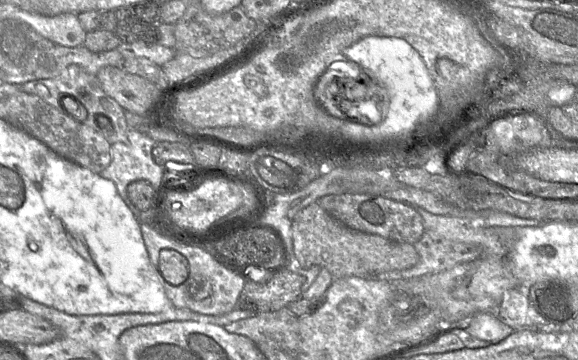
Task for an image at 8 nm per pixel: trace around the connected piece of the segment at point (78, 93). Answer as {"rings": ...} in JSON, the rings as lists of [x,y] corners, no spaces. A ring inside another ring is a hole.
{"rings":[[[76,64],[66,67],[57,77],[28,81],[20,85],[20,90],[42,98],[63,114],[81,122],[101,134],[111,145],[125,141],[128,126],[125,110],[108,96],[96,78]]]}

